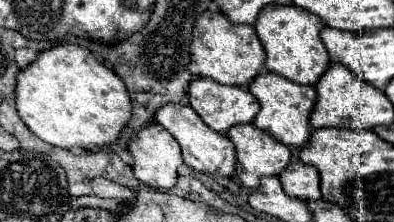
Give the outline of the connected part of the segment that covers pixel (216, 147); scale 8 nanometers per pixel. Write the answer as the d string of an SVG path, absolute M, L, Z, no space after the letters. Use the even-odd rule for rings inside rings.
M181 103L163 105L161 109L155 111L155 121L161 127L165 127L175 137L175 141L181 145L185 165L201 173L207 173L207 175L221 175L221 177L235 175L235 149L233 149L231 139L209 129L189 105L181 105Z

